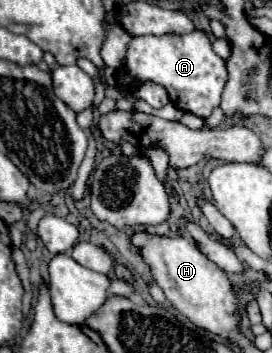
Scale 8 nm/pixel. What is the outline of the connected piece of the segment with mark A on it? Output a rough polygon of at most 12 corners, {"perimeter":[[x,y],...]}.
{"perimeter":[[202,30],[136,36],[118,86],[166,88],[172,104],[208,118],[226,62]]}

